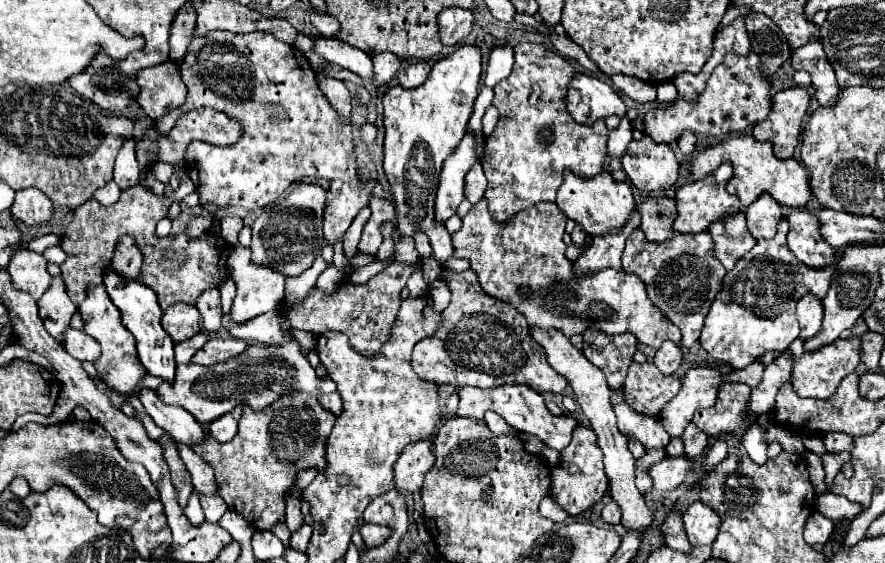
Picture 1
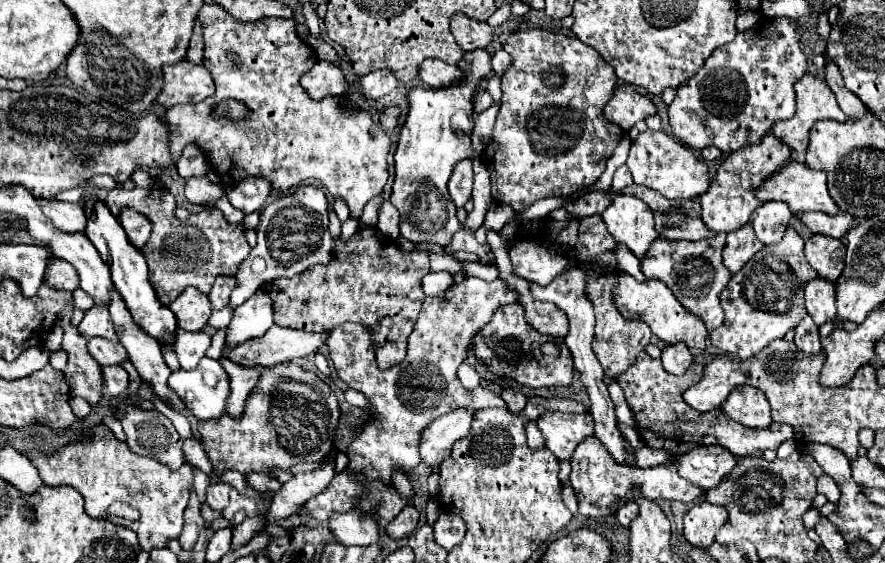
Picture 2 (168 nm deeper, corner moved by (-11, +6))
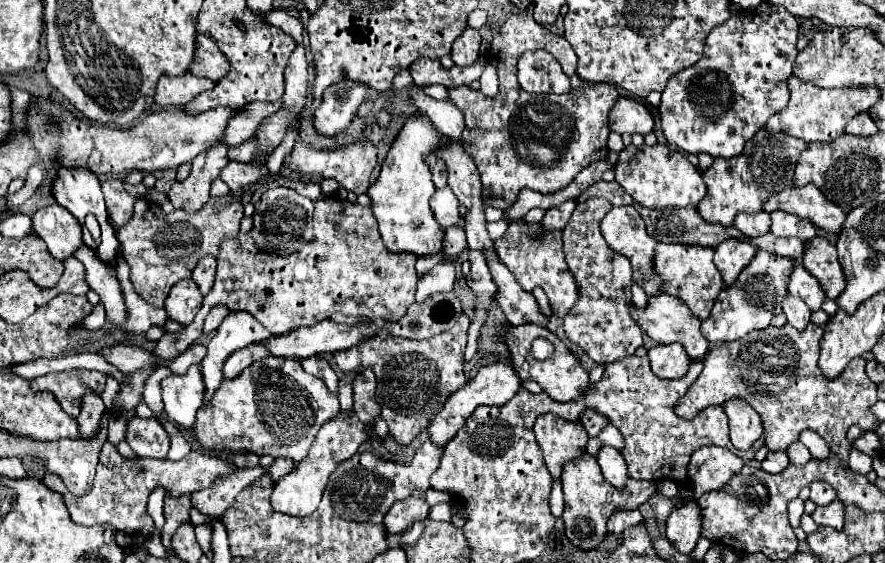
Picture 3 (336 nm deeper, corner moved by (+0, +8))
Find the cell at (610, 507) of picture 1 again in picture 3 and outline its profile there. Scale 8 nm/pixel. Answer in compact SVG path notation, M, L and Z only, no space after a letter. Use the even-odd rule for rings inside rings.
M622 509L622 511L616 511L616 513L608 519L608 531L620 535L624 527L636 525L636 523L640 523L640 521L642 521L640 511L624 511L624 509Z

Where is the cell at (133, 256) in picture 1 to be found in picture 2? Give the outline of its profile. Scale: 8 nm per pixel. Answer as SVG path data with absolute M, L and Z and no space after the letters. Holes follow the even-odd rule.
M123 207L121 209L119 221L121 221L125 233L129 235L131 243L137 249L143 249L143 245L147 243L147 239L151 235L151 221L143 213L139 213L139 211L131 209L131 207Z

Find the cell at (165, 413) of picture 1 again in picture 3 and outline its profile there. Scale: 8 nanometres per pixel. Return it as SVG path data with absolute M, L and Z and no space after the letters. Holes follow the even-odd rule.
M82 245L76 251L76 259L86 267L86 283L88 287L98 293L100 303L106 309L106 319L116 325L118 331L124 331L124 321L128 321L128 311L124 309L124 295L120 283L116 279L116 271L102 263L92 249Z

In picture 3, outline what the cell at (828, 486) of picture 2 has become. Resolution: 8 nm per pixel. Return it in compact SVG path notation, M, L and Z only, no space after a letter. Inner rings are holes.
M814 481L810 485L810 499L816 505L828 505L836 499L836 491L826 481Z

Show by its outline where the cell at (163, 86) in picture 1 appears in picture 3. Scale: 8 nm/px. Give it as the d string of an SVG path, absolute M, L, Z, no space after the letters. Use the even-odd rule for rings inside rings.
M190 71L184 73L184 77L168 77L168 75L164 75L158 81L154 101L160 107L168 107L168 105L182 107L182 105L190 103L198 93L202 93L206 89L212 89L212 87L214 87L212 79L196 77Z

